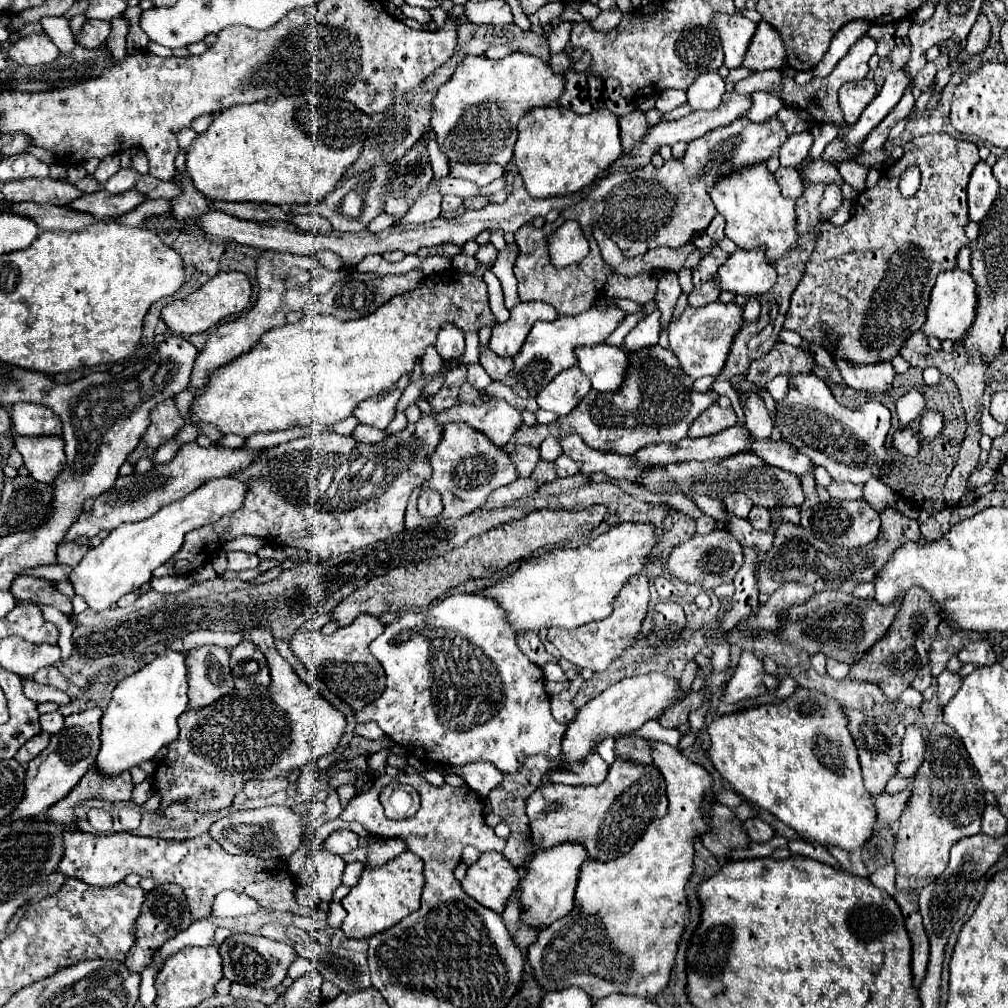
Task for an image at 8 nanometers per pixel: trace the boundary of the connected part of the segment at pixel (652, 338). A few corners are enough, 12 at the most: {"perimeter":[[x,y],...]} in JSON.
{"perimeter":[[645,315],[627,333],[625,351],[633,353],[659,341],[659,315]]}

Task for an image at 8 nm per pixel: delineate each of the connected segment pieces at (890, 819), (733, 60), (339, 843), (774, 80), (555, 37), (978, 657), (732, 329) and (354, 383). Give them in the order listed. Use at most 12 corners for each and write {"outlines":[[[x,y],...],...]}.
{"outlines":[[[911,791],[883,793],[875,799],[881,825],[899,821]],[[717,15],[729,71],[741,67],[757,25],[743,15]],[[347,829],[333,831],[323,849],[345,855],[357,847],[357,835]],[[779,69],[749,75],[735,83],[739,93],[781,93]],[[563,21],[553,27],[547,41],[551,53],[565,51],[571,25]],[[989,639],[969,641],[959,653],[961,663],[993,665]],[[691,307],[669,323],[681,369],[719,375],[743,307]],[[425,277],[369,317],[307,313],[211,373],[191,421],[331,429],[411,373],[487,283]]]}

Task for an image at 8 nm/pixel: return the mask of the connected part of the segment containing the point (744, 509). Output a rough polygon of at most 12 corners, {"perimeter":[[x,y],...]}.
{"perimeter":[[745,493],[723,499],[727,513],[747,519],[751,499]]}

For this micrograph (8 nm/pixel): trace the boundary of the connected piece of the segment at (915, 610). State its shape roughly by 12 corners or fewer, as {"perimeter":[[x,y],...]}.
{"perimeter":[[923,589],[901,609],[849,677],[899,701],[929,661],[941,623]]}

